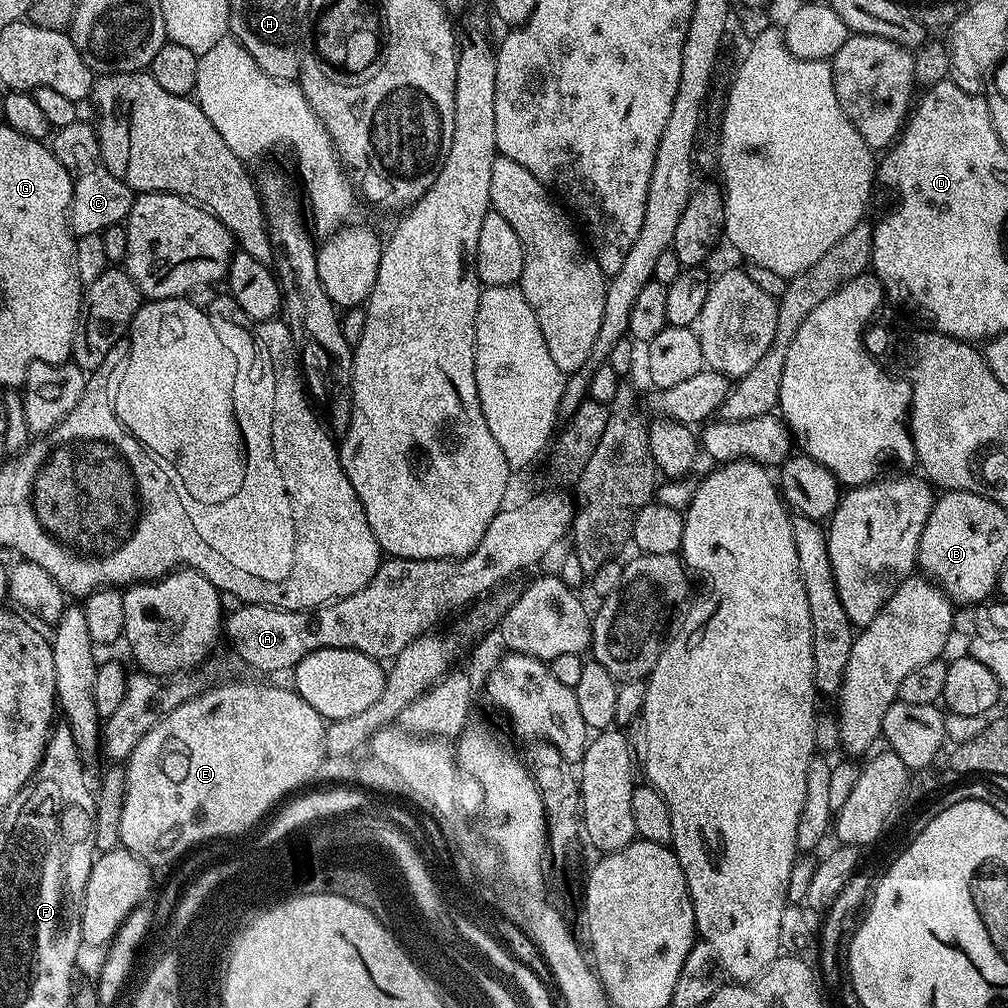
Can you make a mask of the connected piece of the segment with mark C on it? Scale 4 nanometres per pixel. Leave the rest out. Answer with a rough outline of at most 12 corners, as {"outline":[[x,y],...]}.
{"outline":[[84,118],[50,147],[73,178],[76,236],[128,219],[134,193],[110,174]]}

